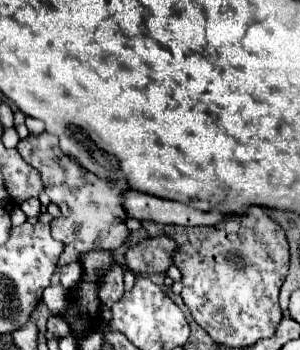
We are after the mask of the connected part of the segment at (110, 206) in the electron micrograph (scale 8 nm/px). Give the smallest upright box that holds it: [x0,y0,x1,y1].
[17,132,129,268]

